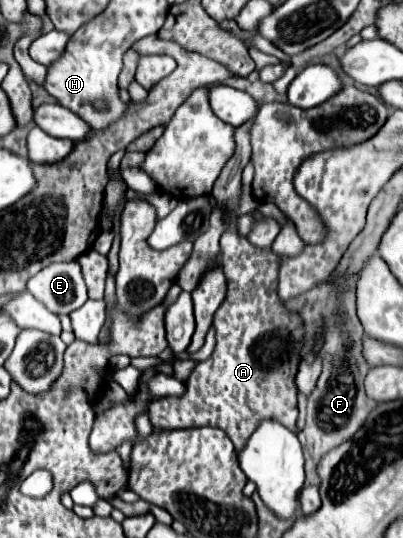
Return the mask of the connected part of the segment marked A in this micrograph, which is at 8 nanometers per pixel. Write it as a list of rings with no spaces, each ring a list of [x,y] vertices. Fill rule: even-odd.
[[[252,121],[236,129],[236,153],[232,155],[230,163],[226,163],[212,189],[216,205],[222,207],[222,213],[228,217],[226,231],[220,237],[220,255],[226,269],[228,295],[216,311],[212,323],[216,329],[214,353],[192,369],[190,377],[184,383],[184,395],[162,397],[148,405],[148,415],[154,429],[174,431],[194,429],[202,425],[220,427],[232,439],[236,451],[242,451],[240,447],[248,443],[250,435],[258,429],[258,423],[262,419],[274,419],[290,431],[300,433],[296,427],[296,395],[300,391],[304,397],[310,397],[310,391],[314,391],[322,369],[318,355],[310,353],[302,359],[300,353],[306,347],[304,321],[298,313],[286,311],[284,301],[278,299],[280,257],[272,253],[270,247],[254,247],[246,237],[238,233],[236,227],[236,209],[242,191],[242,169],[250,161],[250,125]]]

